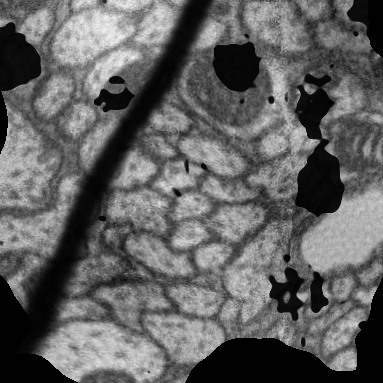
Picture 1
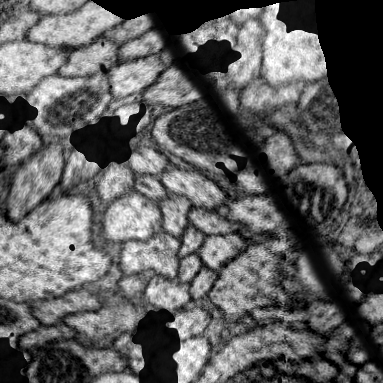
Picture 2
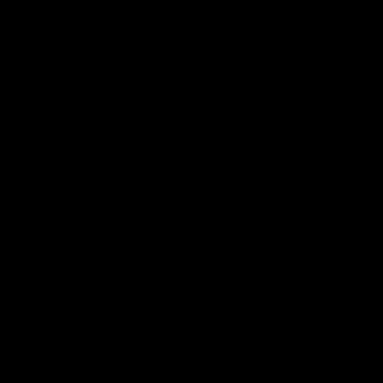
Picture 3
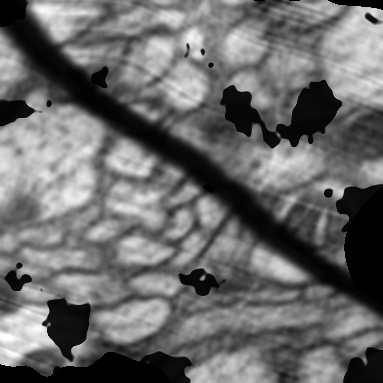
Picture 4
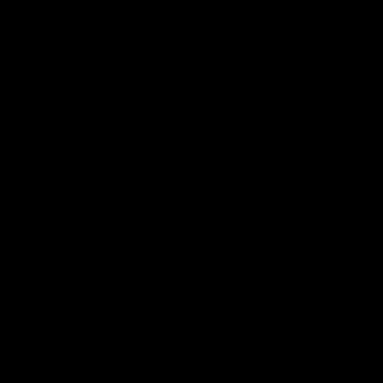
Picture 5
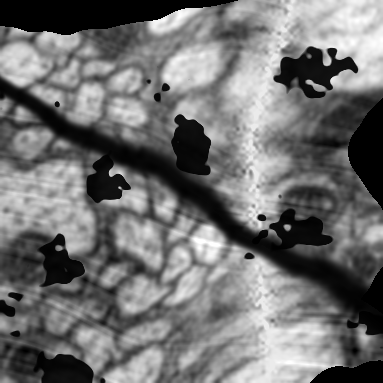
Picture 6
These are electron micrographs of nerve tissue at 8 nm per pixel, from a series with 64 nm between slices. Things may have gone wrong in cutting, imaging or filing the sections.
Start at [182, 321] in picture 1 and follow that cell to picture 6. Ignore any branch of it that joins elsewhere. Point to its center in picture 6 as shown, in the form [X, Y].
[137, 375]

